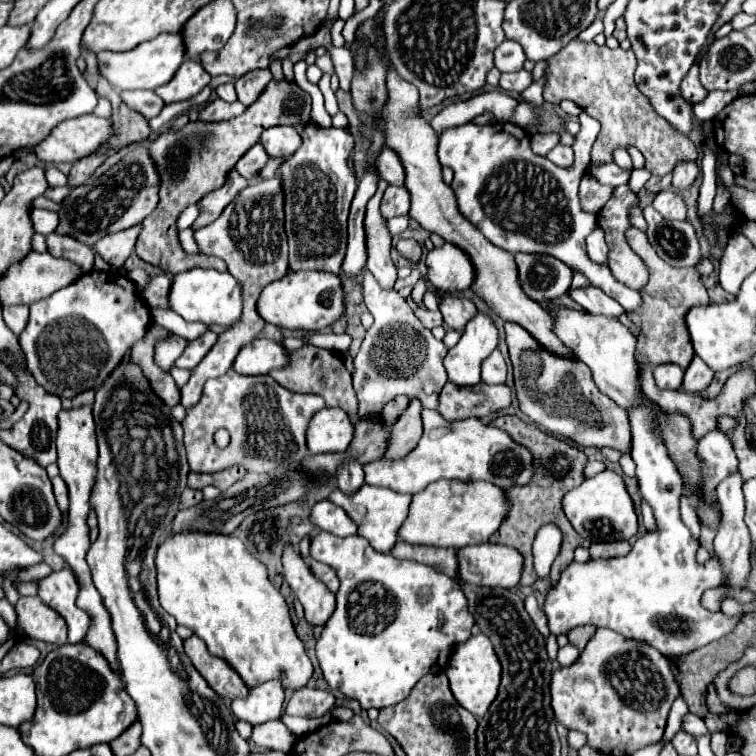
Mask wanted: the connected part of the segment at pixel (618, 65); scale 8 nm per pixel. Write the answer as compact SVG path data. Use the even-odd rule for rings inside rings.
M576 38L548 60L544 100L552 104L572 100L602 124L600 136L592 146L592 164L610 164L616 146L636 146L646 158L646 170L654 176L664 176L672 172L680 160L696 160L698 148L688 136L676 132L676 128L672 128L662 116L656 116L650 100L640 94L634 84L634 70L636 56L632 50L610 50L608 46L596 46L594 42L586 44Z

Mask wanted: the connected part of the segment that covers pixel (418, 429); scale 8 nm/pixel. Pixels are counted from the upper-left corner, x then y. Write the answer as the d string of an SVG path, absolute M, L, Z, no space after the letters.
M412 400L396 420L396 424L392 426L392 444L388 444L386 458L400 458L418 444L422 436L422 408L424 406L420 404L420 400Z

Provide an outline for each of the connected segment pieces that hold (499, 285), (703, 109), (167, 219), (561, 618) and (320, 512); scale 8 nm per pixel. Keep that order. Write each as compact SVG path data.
M394 70L388 72L386 82L388 82L386 84L388 104L384 108L384 122L388 132L386 144L392 150L396 150L402 158L402 164L406 170L406 188L410 192L410 204L412 204L410 216L418 220L420 226L426 228L428 232L434 232L442 236L446 242L456 244L458 248L464 248L464 252L468 252L472 264L476 264L476 284L472 284L472 290L486 302L486 306L496 316L500 316L506 322L520 324L526 332L530 332L534 340L540 342L540 346L546 352L552 352L554 356L564 356L566 360L576 360L576 356L572 356L572 352L568 352L568 348L564 348L564 344L556 340L556 332L552 332L552 320L548 320L548 312L544 312L544 308L538 302L530 300L520 290L514 254L508 254L496 248L490 240L482 236L480 230L476 230L476 226L472 226L472 222L468 222L460 214L452 188L442 180L442 166L436 156L438 136L432 130L432 126L426 124L426 120L422 120L418 114L418 108L416 108L418 92L414 84L408 84L406 80L398 78Z
M714 90L702 102L698 102L698 104L692 106L692 114L696 116L696 120L712 120L736 96L738 96L738 92L734 92L734 90L730 90L730 92Z
M270 80L260 98L246 108L244 114L226 120L226 122L190 122L180 132L166 130L162 132L152 144L150 154L158 166L160 172L160 202L158 208L142 222L142 232L136 242L136 254L152 264L158 266L170 274L178 274L184 270L190 270L194 266L200 268L214 268L214 270L226 270L224 260L212 258L212 256L190 256L182 250L178 242L178 230L176 220L180 212L196 204L204 194L220 188L226 180L226 174L236 166L236 162L244 156L248 148L252 148L258 140L262 130L270 126L294 126L294 124L308 124L310 120L310 96L296 84L282 80Z
M634 408L630 412L630 424L636 478L640 494L654 510L656 530L638 538L626 556L590 558L584 564L574 560L570 568L564 568L556 586L550 588L544 612L554 636L566 634L582 624L592 624L610 628L632 640L648 642L664 656L680 656L726 636L736 626L738 618L730 618L722 612L708 612L700 606L704 590L724 584L720 564L712 560L706 568L694 558L698 542L692 540L690 530L680 520L680 474L654 430L650 410Z
M328 500L314 504L314 508L310 512L310 522L314 528L328 530L336 536L354 536L356 534L356 526L346 516L346 512Z

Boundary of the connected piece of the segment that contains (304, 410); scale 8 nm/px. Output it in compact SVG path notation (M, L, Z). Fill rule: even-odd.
M236 370L228 374L208 380L202 392L202 398L192 408L186 408L186 418L182 420L184 428L184 446L188 454L188 464L192 472L220 472L236 464L236 460L302 460L308 454L306 448L306 426L314 412L322 410L324 398L316 394L296 394L280 384L276 384L270 376L242 376ZM226 428L230 432L230 444L220 450L214 444L214 432Z

